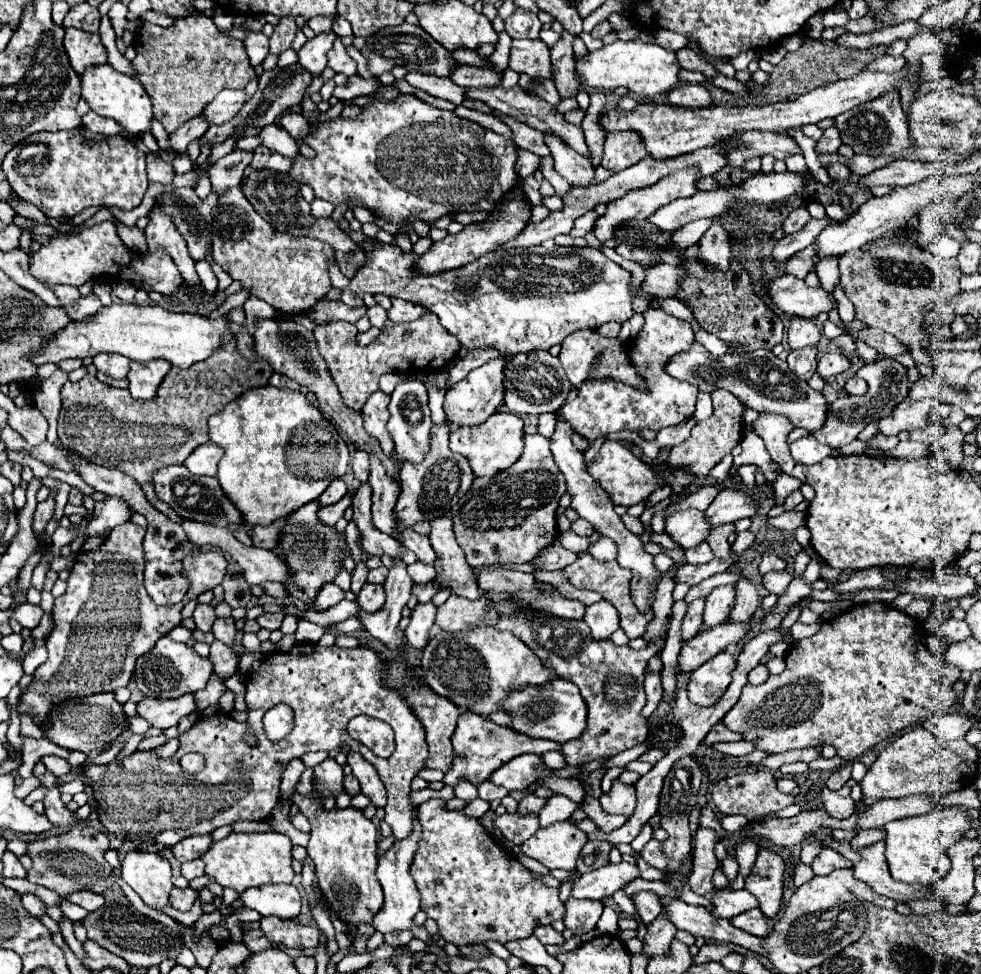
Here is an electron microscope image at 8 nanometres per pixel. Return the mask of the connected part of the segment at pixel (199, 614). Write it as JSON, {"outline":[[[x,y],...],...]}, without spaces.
{"outline":[[[198,605],[194,615],[192,615],[192,619],[196,623],[196,629],[206,633],[206,631],[212,629],[212,621],[216,619],[216,615],[214,615],[214,609],[210,605]]]}

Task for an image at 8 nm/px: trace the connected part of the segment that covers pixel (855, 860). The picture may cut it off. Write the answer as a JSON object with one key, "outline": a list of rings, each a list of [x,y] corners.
{"outline":[[[826,835],[822,843],[824,847],[830,847],[838,851],[840,855],[844,855],[852,863],[854,877],[870,885],[878,895],[890,897],[902,903],[926,897],[926,893],[922,893],[926,889],[924,885],[908,885],[908,883],[900,883],[892,879],[892,875],[888,873],[886,857],[884,857],[884,845],[886,845],[884,841],[876,841],[862,849],[852,849],[850,841],[836,841],[834,837]]]}

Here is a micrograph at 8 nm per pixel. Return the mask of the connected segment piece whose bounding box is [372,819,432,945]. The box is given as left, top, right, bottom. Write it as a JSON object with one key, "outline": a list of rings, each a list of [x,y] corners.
{"outline":[[[416,819],[416,827],[414,827],[412,835],[408,839],[404,839],[404,841],[396,841],[392,845],[392,849],[388,849],[384,855],[380,855],[376,877],[378,877],[378,881],[382,883],[382,889],[384,889],[384,905],[378,911],[378,915],[372,919],[372,925],[380,933],[388,933],[388,931],[410,931],[414,939],[420,939],[426,945],[430,945],[432,941],[430,941],[430,935],[426,933],[426,929],[422,925],[416,925],[414,923],[414,917],[420,911],[420,893],[416,889],[414,879],[408,873],[418,841],[420,841],[420,821]]]}

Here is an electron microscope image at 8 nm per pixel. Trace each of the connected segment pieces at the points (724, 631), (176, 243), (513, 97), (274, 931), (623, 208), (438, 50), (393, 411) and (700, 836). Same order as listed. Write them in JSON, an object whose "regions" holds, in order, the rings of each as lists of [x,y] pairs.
{"regions":[[[[722,623],[716,627],[708,627],[690,641],[684,641],[680,655],[678,655],[678,673],[688,673],[724,651],[728,645],[740,643],[750,625],[732,625],[732,623]]],[[[156,203],[152,207],[148,219],[150,219],[150,223],[144,229],[146,241],[148,241],[148,249],[164,247],[170,253],[170,257],[174,259],[176,267],[180,269],[180,273],[184,277],[184,285],[192,289],[192,297],[202,297],[200,279],[198,279],[196,269],[194,269],[196,261],[188,255],[188,247],[184,245],[184,239],[176,231],[176,225],[172,223],[172,217],[162,213],[160,205]]],[[[518,85],[512,87],[512,89],[504,89],[504,87],[496,87],[496,89],[484,89],[484,87],[480,87],[480,89],[476,89],[476,87],[470,87],[470,89],[466,89],[464,97],[466,97],[466,99],[474,99],[474,101],[482,101],[482,103],[486,103],[488,107],[492,107],[492,109],[496,109],[496,111],[500,111],[500,113],[508,113],[510,117],[516,117],[518,121],[524,121],[524,123],[532,125],[534,129],[540,129],[542,133],[556,133],[556,135],[562,137],[574,151],[590,157],[590,151],[588,151],[586,143],[584,143],[582,127],[576,127],[576,125],[568,123],[568,121],[564,119],[564,115],[562,115],[560,111],[556,111],[554,105],[550,105],[550,103],[546,103],[546,101],[534,97],[534,95],[528,95],[528,93],[522,91]]],[[[262,917],[260,928],[270,941],[296,949],[314,949],[320,939],[318,927],[302,925],[300,921],[294,919]]],[[[686,167],[686,169],[680,169],[680,171],[674,171],[670,175],[666,175],[662,181],[658,181],[656,185],[652,187],[644,187],[644,189],[636,189],[636,191],[630,191],[628,195],[624,195],[622,199],[618,201],[612,201],[608,203],[606,207],[606,213],[602,217],[596,219],[596,225],[592,229],[592,233],[596,235],[598,243],[604,245],[606,241],[612,241],[616,237],[616,231],[630,219],[646,219],[650,217],[658,207],[674,201],[674,199],[680,199],[680,197],[690,197],[692,193],[696,193],[696,179],[698,179],[698,173],[694,167]]],[[[396,25],[396,27],[388,27],[382,29],[378,35],[368,37],[362,55],[368,59],[368,67],[374,75],[386,73],[392,67],[400,65],[406,71],[418,71],[422,75],[436,75],[436,77],[450,77],[454,73],[454,69],[458,67],[456,59],[452,57],[452,53],[448,49],[444,49],[438,41],[434,41],[428,33],[424,33],[424,29],[420,29],[418,25]]],[[[406,379],[396,385],[394,393],[390,395],[390,419],[388,419],[388,431],[396,443],[396,453],[404,461],[422,461],[424,453],[428,453],[428,429],[432,427],[430,409],[428,409],[428,393],[422,381],[418,379]]],[[[698,827],[696,835],[694,835],[694,843],[692,843],[694,867],[692,867],[692,873],[688,877],[692,891],[698,895],[706,895],[706,893],[714,891],[712,875],[718,869],[718,859],[714,855],[716,843],[718,843],[718,833],[714,829]]]]}

